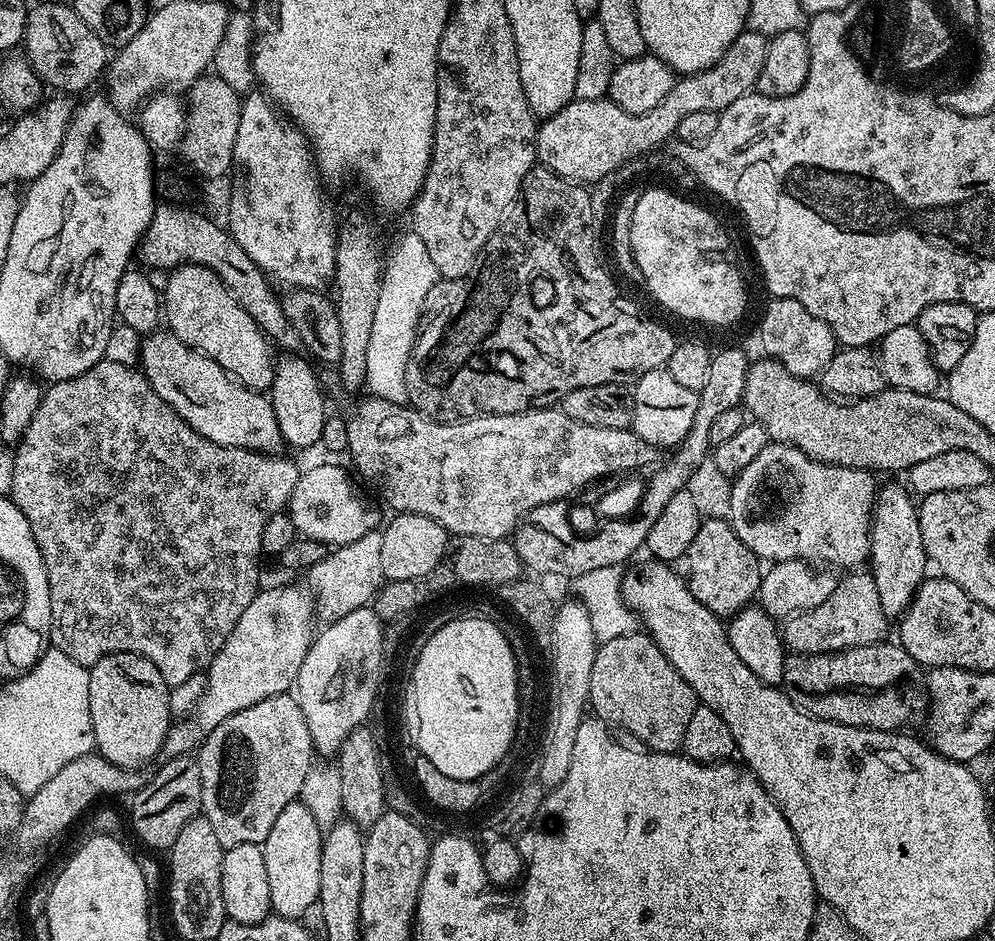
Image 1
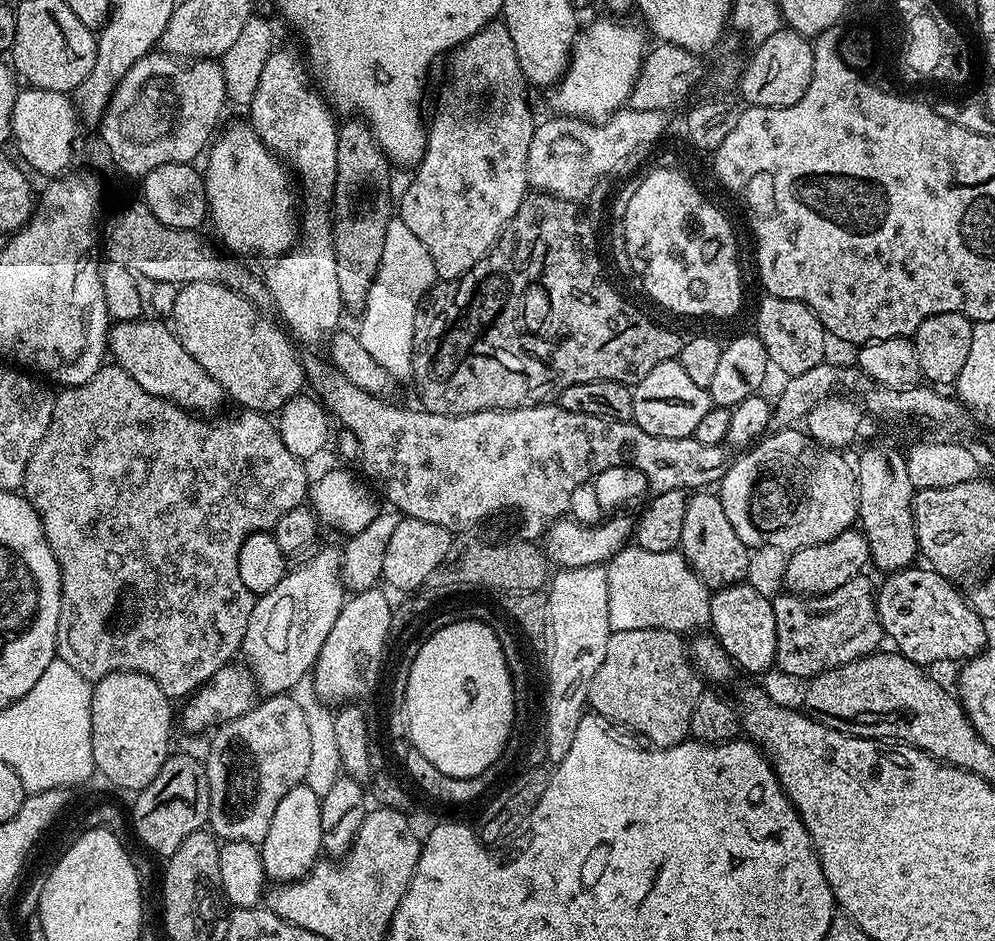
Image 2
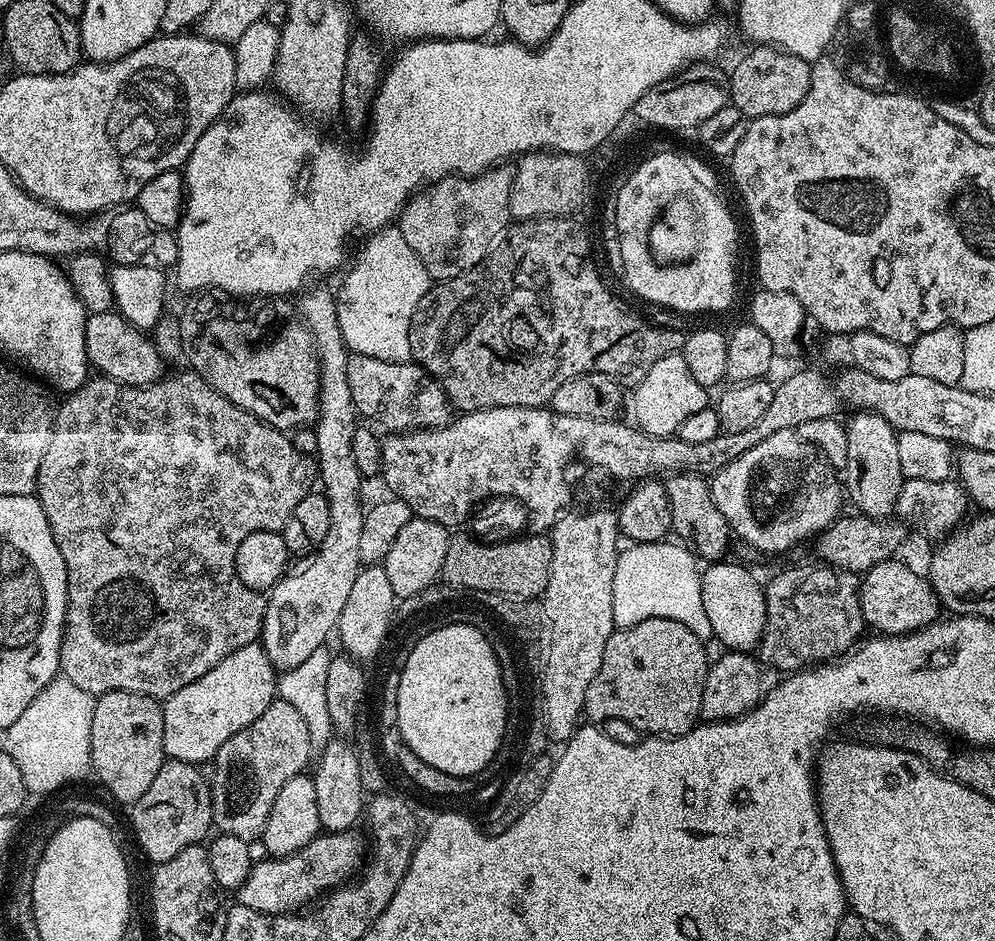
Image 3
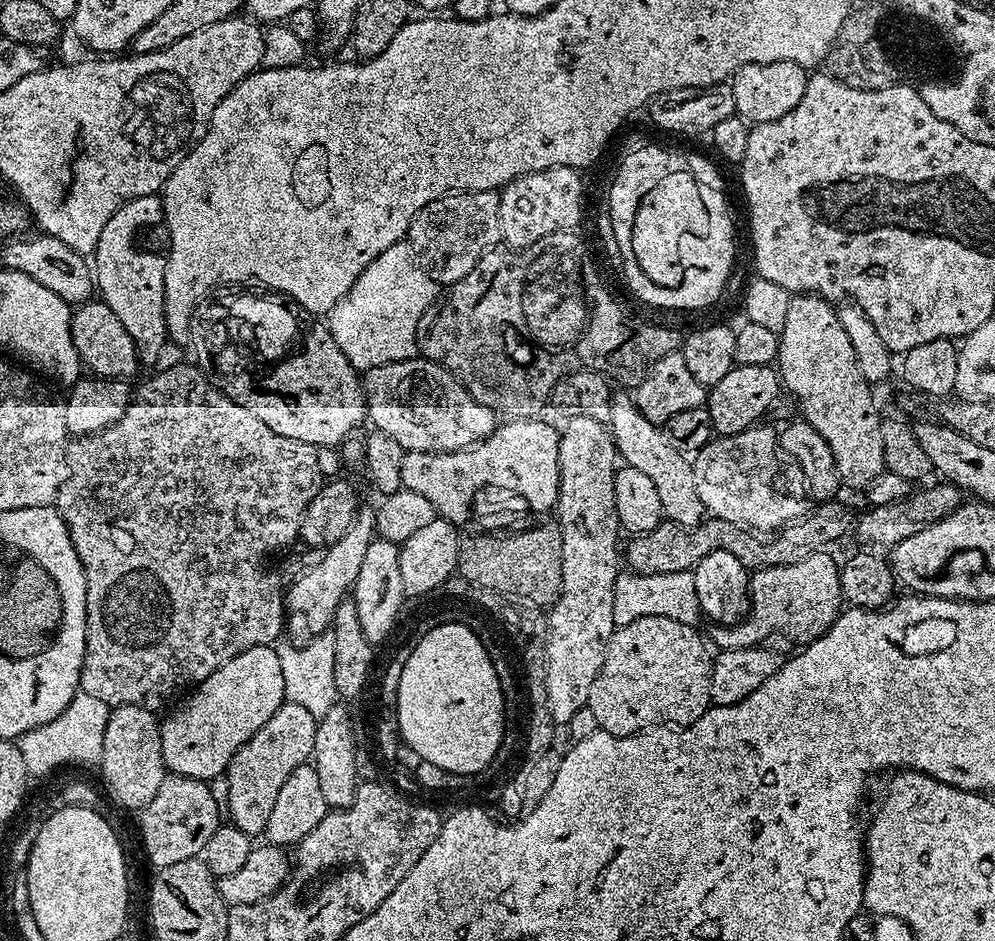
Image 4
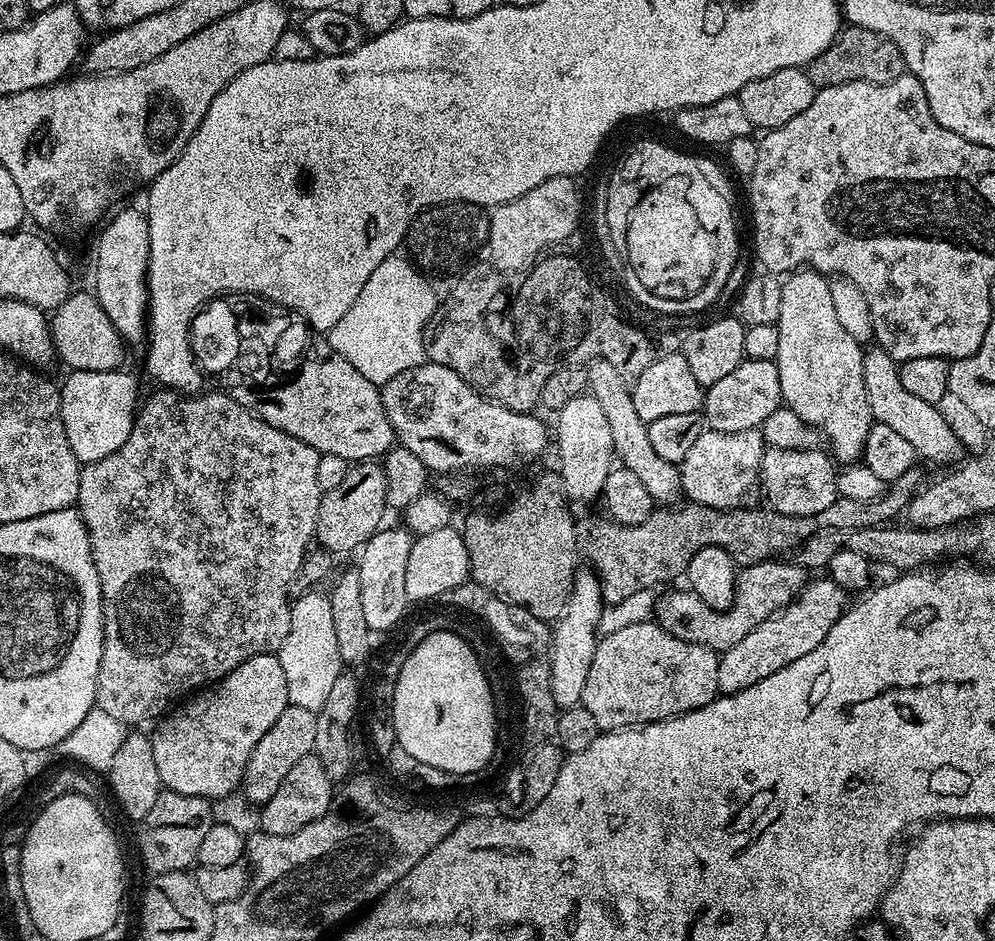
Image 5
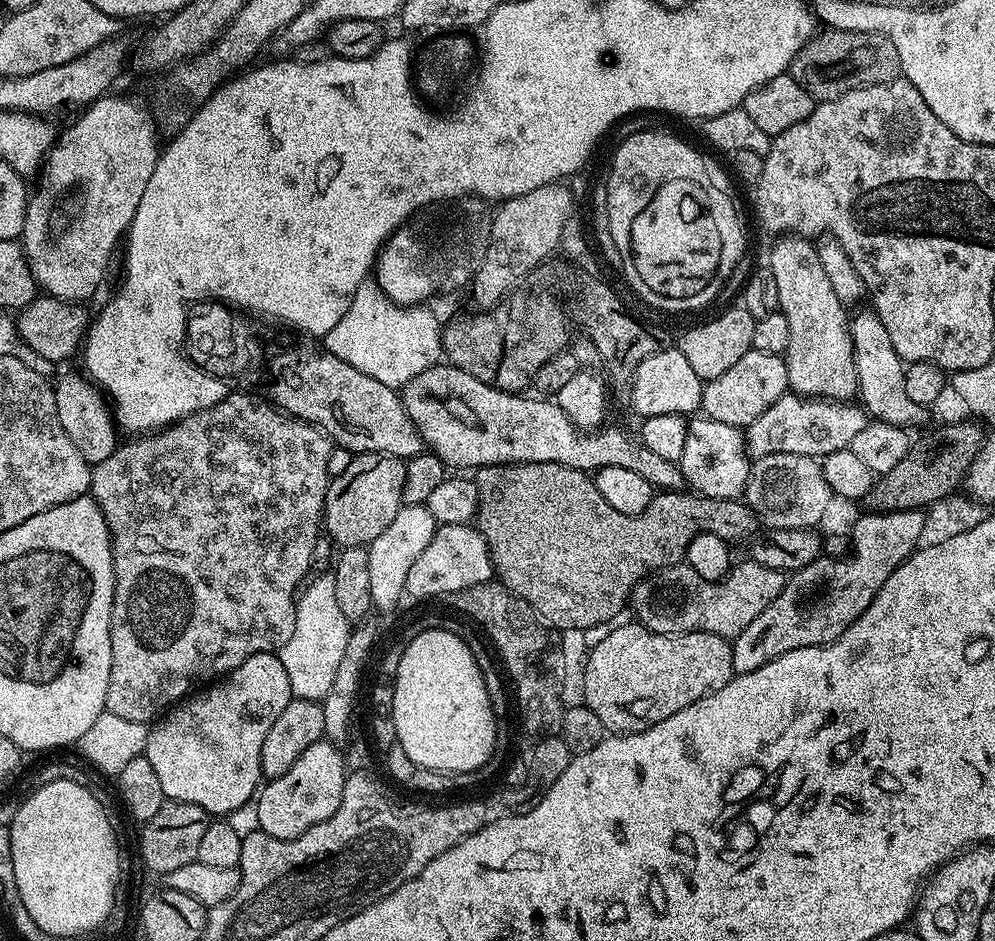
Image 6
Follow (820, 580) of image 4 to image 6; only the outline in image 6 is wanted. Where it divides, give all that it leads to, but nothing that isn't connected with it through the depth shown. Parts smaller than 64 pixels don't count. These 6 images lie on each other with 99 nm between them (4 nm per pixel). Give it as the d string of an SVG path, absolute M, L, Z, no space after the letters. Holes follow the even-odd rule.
M744 558L728 569L720 580L702 578L687 562L661 568L636 583L630 597L630 608L635 619L651 632L667 636L681 636L687 632L709 632L735 638L778 598L786 583L785 573L770 570L752 559Z

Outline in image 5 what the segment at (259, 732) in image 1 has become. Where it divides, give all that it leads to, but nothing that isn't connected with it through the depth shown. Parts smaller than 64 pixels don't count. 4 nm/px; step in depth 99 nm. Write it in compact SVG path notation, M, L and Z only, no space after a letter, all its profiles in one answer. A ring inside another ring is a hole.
M289 704L286 710L282 710L282 714L278 714L278 722L274 722L274 726L270 726L270 730L262 734L262 742L254 746L250 754L250 762L246 762L244 771L242 793L244 792L245 798L250 803L263 806L266 802L270 802L270 798L274 798L274 793L278 791L278 786L282 786L286 774L290 774L290 769L301 758L313 755L314 734L317 733L315 720L315 712Z

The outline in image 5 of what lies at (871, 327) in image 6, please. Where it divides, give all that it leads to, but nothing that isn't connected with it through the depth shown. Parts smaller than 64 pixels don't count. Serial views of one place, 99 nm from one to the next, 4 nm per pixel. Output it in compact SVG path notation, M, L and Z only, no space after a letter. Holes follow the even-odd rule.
M872 346L865 351L864 381L873 421L898 430L898 434L902 434L902 438L906 438L906 442L914 446L916 455L921 461L933 460L936 464L952 466L965 455L955 430L948 425L947 418L940 413L941 409L930 402L922 402L922 398L917 398L914 394L907 392L906 386L902 386L900 381L897 361L892 360L890 354L886 354L883 348Z

